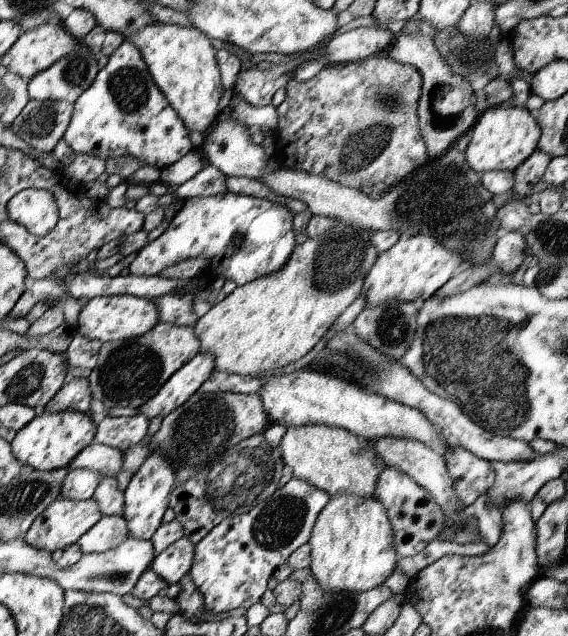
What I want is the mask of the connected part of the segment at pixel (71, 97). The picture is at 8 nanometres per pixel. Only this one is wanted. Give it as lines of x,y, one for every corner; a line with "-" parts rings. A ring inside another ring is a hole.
77,41
73,51
67,57
61,57
55,65
47,71
37,73
31,81
28,81
28,94
30,99
39,101
65,101
65,103
75,103
81,93
93,83
95,76
99,73
97,57
91,55
91,50
85,47
82,41

